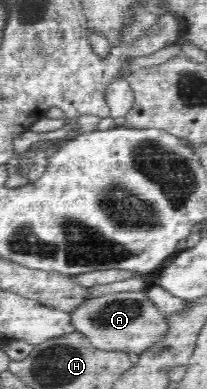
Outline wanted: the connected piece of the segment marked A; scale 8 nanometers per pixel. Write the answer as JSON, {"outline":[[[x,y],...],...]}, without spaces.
{"outline":[[[144,290],[108,293],[89,298],[72,311],[71,324],[74,325],[76,332],[87,337],[97,349],[138,355],[151,349],[153,343],[163,339],[163,335],[169,331],[166,314],[157,309]]]}

